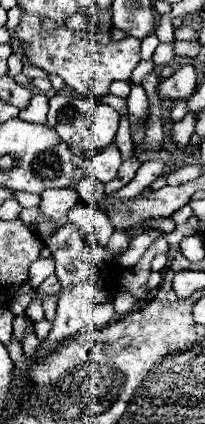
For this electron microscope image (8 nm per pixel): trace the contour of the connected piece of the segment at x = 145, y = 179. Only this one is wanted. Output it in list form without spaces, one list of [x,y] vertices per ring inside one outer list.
[[[156,159],[156,161],[144,161],[142,167],[138,169],[136,177],[132,179],[132,183],[128,183],[126,187],[122,187],[122,189],[120,189],[118,193],[114,193],[112,197],[116,197],[116,199],[136,197],[136,195],[142,193],[156,177],[164,175],[164,171],[166,171],[166,165],[164,165],[160,159]]]

